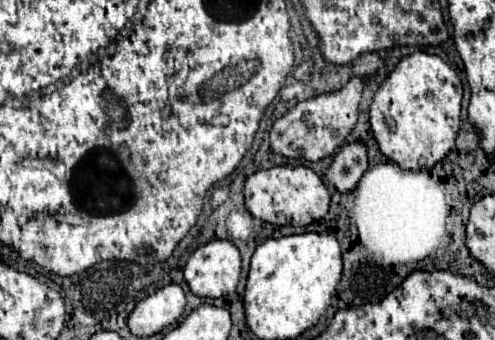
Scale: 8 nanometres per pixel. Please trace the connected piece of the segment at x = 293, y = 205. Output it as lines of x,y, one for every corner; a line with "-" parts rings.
274,166
254,172
244,184
244,204
248,212
274,226
308,226
328,212
330,192
322,178
306,166

